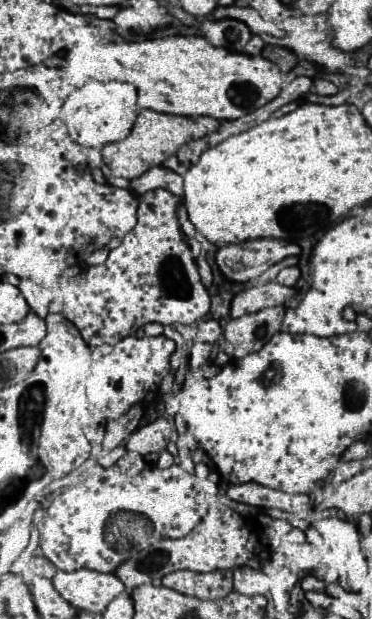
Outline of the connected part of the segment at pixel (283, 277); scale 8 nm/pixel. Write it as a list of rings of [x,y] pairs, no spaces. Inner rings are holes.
[[[289,266],[289,268],[283,268],[283,270],[279,272],[277,282],[279,282],[279,284],[285,284],[285,286],[295,286],[295,282],[299,280],[299,276],[301,276],[299,268],[297,268],[297,266]]]

